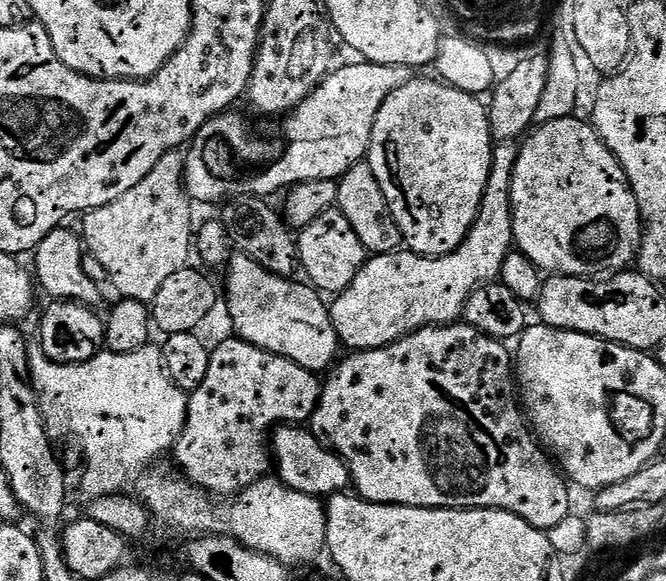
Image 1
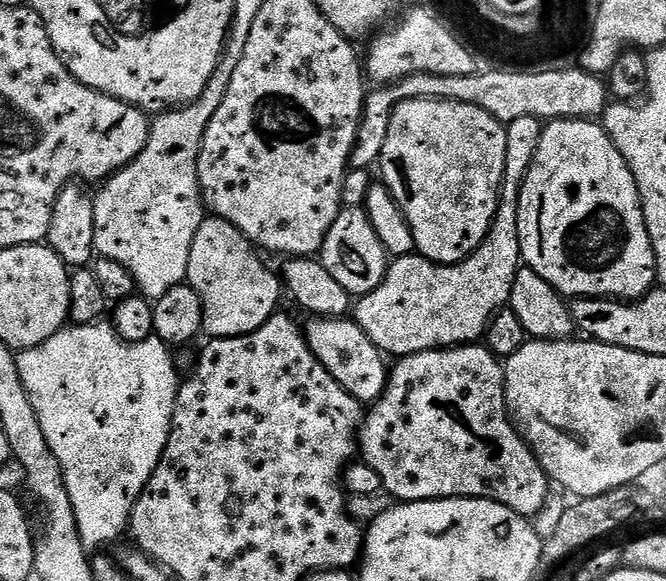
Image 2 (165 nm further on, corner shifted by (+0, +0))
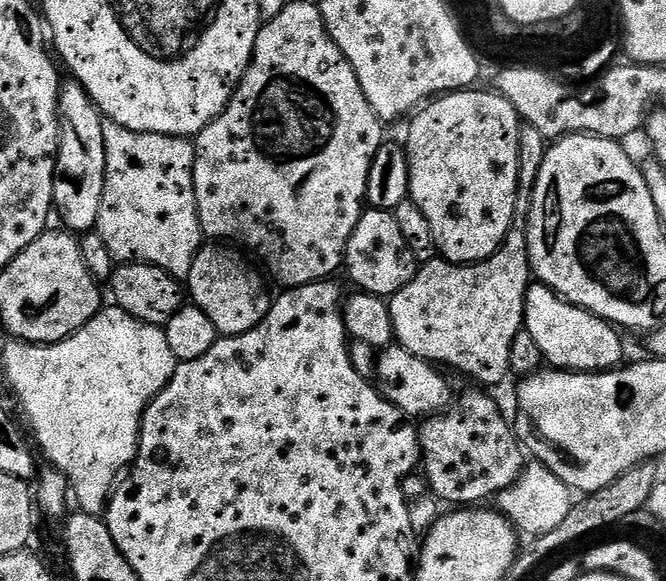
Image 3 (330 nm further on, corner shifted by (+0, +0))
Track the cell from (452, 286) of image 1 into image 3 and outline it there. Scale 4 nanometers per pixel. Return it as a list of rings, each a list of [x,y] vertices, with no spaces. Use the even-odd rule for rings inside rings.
[[[527,126],[521,127],[516,213],[503,246],[489,260],[480,264],[451,264],[449,260],[437,258],[429,264],[420,264],[416,277],[390,297],[388,309],[394,322],[395,343],[399,347],[445,369],[457,368],[473,376],[480,386],[500,384],[510,376],[510,346],[514,346],[514,338],[518,338],[523,329],[526,294],[534,276],[532,265],[528,263],[528,211],[532,209],[532,191],[548,149],[549,145],[541,132]]]

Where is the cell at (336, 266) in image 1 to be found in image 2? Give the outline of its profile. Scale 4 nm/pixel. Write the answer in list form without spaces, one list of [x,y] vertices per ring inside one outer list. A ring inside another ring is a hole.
[[[341,207],[334,226],[326,234],[326,242],[321,246],[318,259],[330,270],[330,275],[337,279],[353,298],[370,294],[382,282],[388,272],[390,257],[382,244],[382,238],[374,232],[370,218],[363,207]]]

